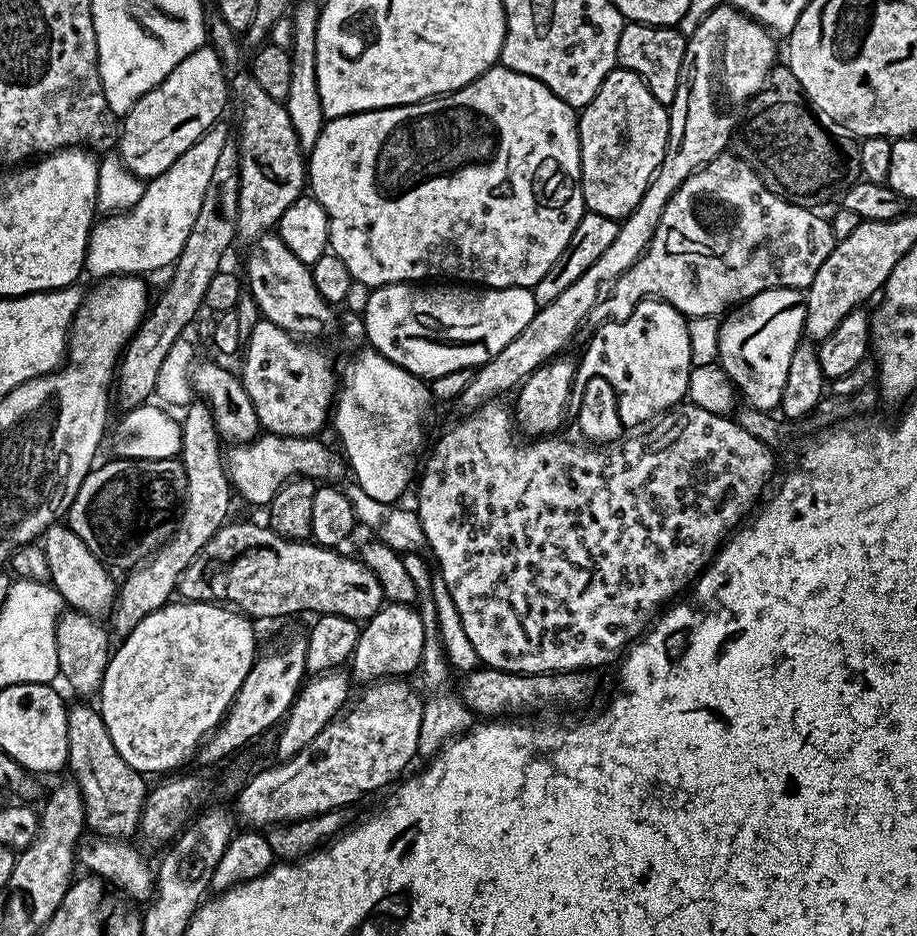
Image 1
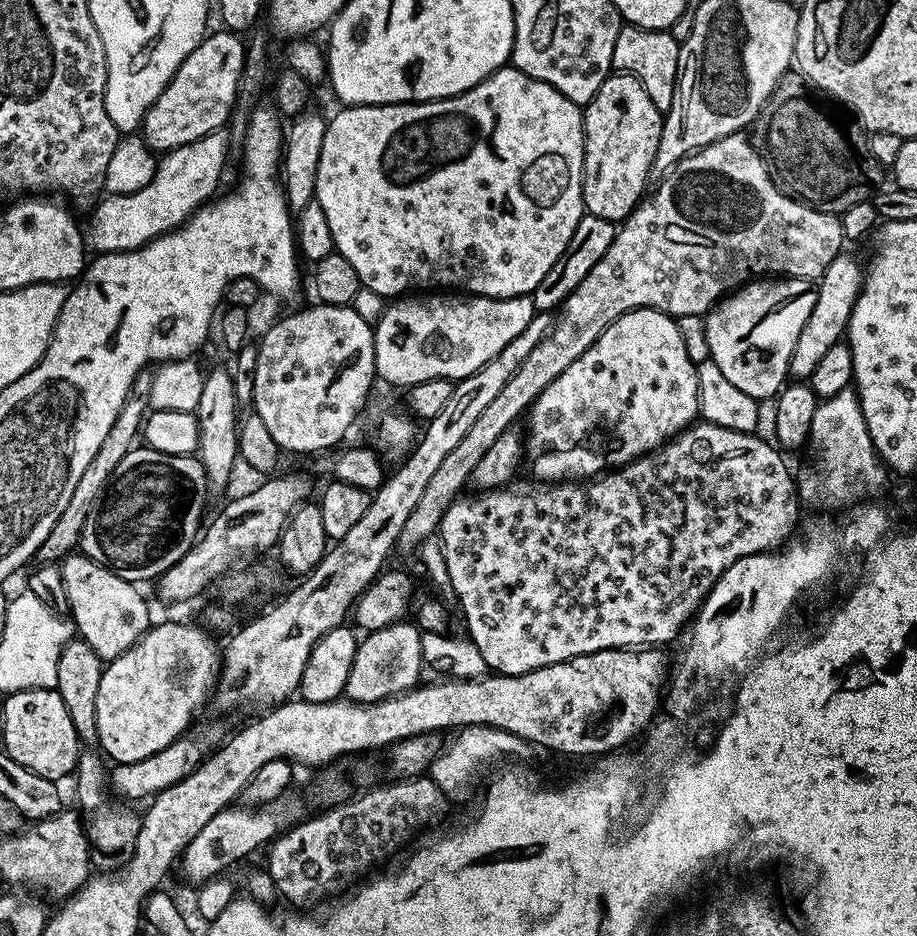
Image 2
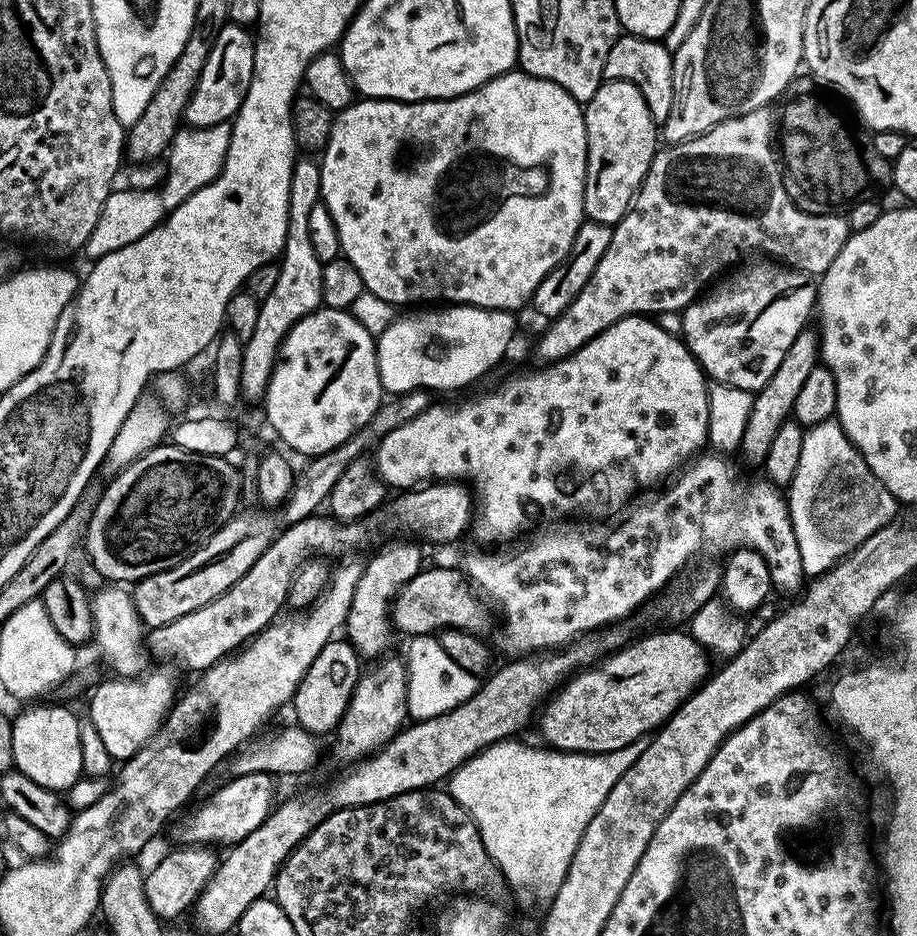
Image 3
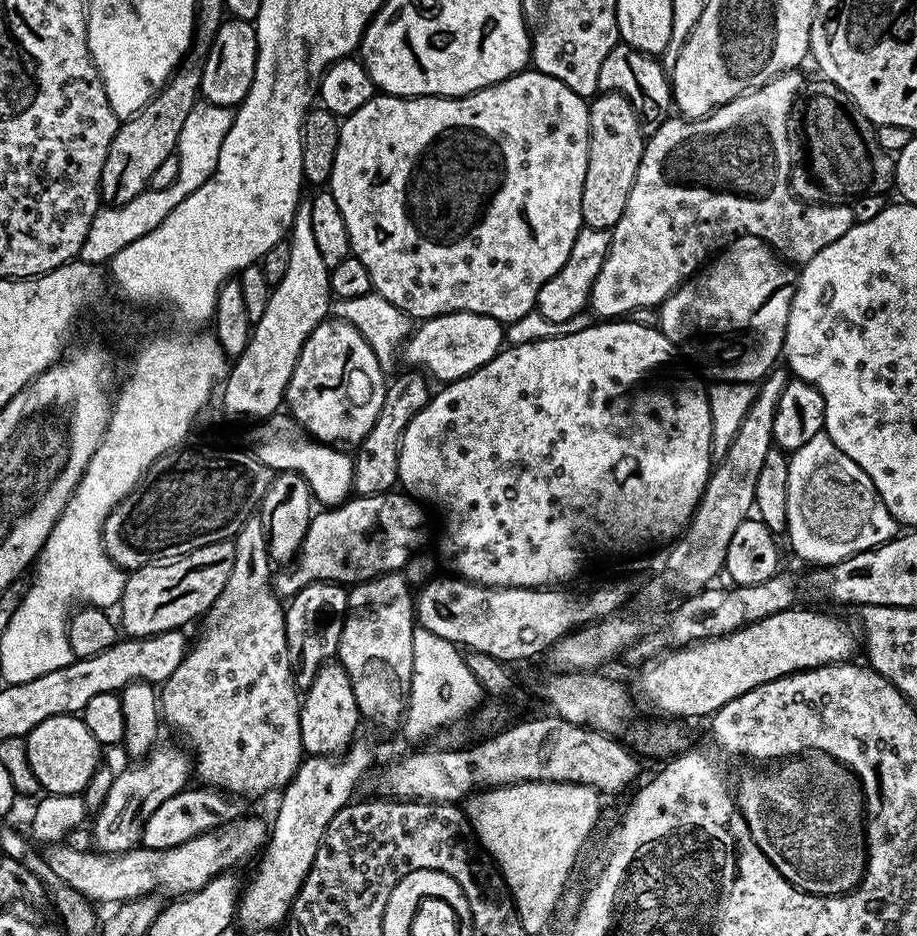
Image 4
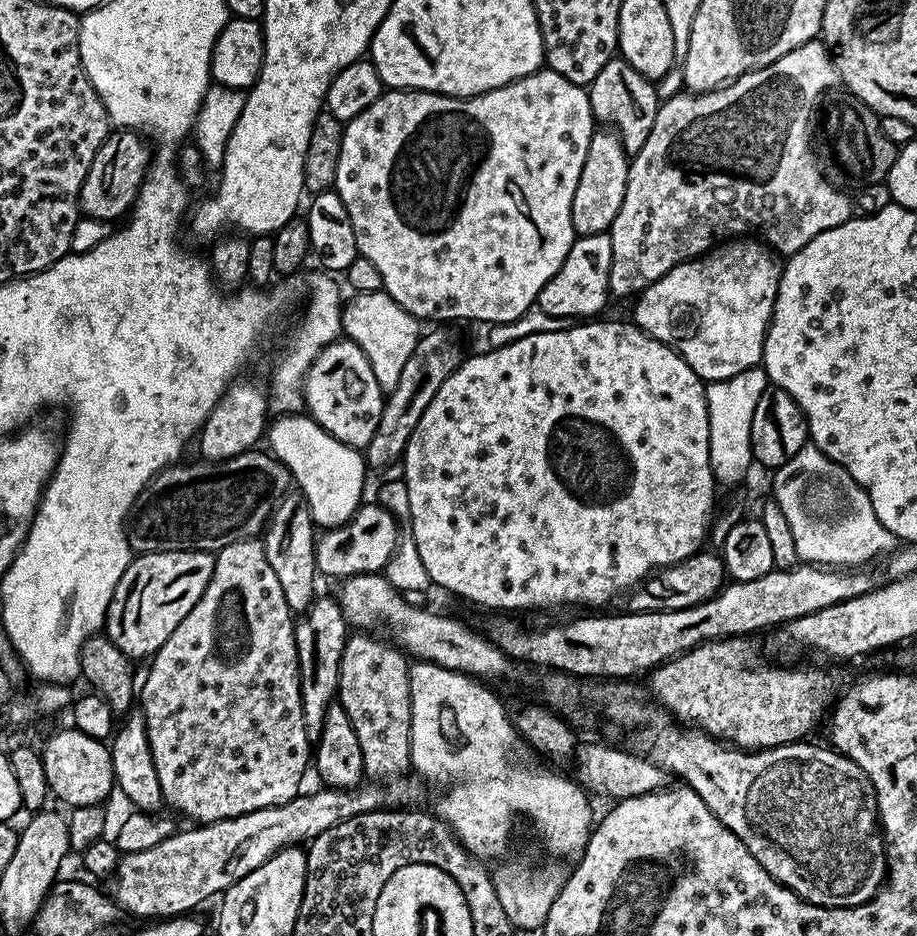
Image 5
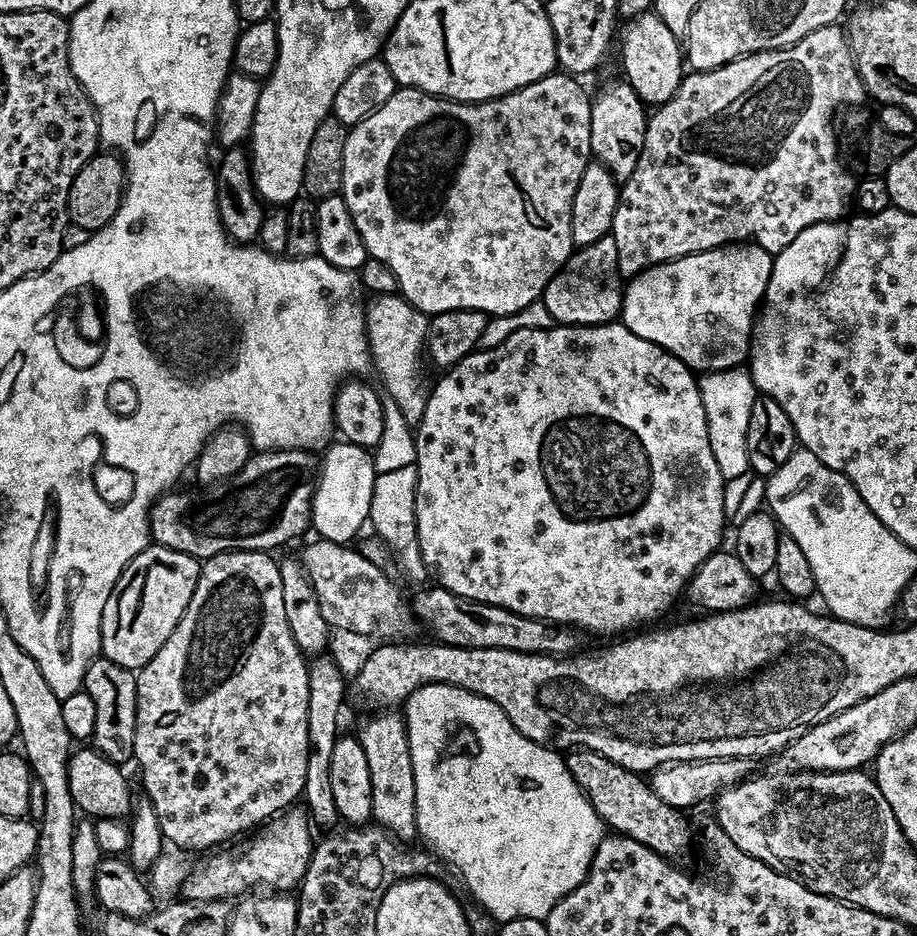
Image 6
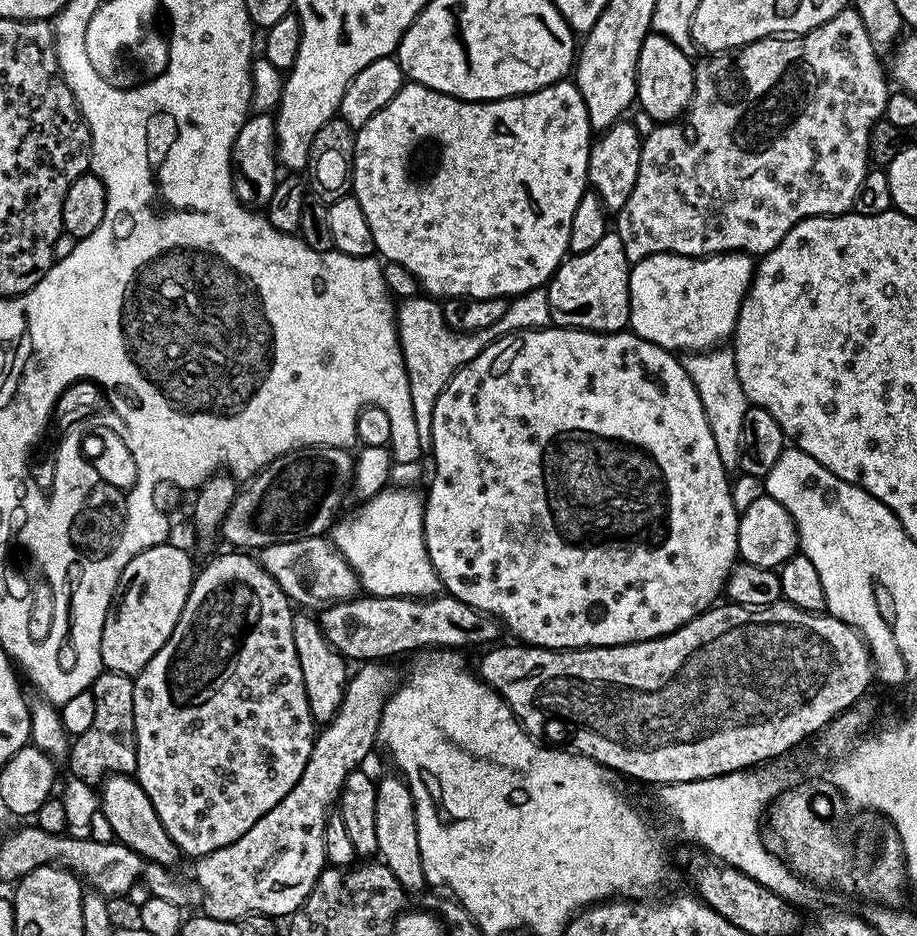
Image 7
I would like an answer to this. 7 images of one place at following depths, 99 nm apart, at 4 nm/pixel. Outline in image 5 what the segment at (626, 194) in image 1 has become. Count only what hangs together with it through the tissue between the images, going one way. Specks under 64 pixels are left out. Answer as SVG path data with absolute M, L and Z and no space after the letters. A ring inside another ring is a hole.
M611 130L593 131L572 203L572 225L577 237L602 234L611 229L614 218L618 218L622 210L622 198L626 198L629 163L630 157L624 151L620 135Z

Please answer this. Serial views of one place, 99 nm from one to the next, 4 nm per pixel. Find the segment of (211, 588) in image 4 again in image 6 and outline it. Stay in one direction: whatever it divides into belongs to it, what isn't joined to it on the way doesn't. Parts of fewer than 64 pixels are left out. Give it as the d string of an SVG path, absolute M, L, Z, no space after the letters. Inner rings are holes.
M149 546L143 548L122 570L106 606L102 606L100 623L100 652L103 659L118 662L118 666L139 670L145 668L162 650L162 642L170 638L174 626L182 618L194 586L200 577L201 561L195 556Z

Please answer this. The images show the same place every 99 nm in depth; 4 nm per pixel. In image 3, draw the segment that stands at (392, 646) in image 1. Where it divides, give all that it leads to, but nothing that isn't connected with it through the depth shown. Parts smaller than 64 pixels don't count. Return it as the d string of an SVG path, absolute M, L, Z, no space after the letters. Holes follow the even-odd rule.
M380 658L372 669L361 671L354 694L335 729L336 756L340 760L359 762L388 743L409 719L408 670L403 659Z

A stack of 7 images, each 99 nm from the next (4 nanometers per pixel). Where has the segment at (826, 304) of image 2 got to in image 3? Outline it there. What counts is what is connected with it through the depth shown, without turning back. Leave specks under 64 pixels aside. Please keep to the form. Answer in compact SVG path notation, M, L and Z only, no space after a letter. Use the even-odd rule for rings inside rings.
M805 326L798 334L798 338L790 342L790 350L786 350L782 362L778 362L778 370L770 374L770 382L766 382L766 386L762 386L760 391L753 395L753 406L738 447L739 454L744 455L750 463L756 466L763 465L770 445L774 443L774 434L778 434L778 426L782 426L792 416L794 401L798 399L798 393L802 391L810 370L818 367L819 360L820 338L817 329Z

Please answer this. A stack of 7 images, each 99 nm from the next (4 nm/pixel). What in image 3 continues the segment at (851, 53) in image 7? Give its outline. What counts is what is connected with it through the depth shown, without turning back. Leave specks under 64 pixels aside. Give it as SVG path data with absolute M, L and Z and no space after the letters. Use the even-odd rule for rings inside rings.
M767 107L750 110L746 114L730 118L726 122L715 124L713 128L706 130L700 136L683 140L681 144L670 144L661 147L657 151L656 157L650 162L650 170L646 174L644 183L641 184L639 192L636 193L632 207L612 228L610 246L606 246L606 254L602 254L602 262L598 262L594 274L590 274L590 282L586 282L586 286L582 286L578 298L574 298L574 302L570 302L570 306L566 311L561 316L555 317L549 323L552 325L541 334L540 341L536 344L536 356L540 359L540 362L551 362L566 358L578 351L583 344L590 342L598 334L602 334L602 330L606 330L614 322L625 320L628 316L644 316L645 314L655 314L662 311L683 313L684 309L696 301L713 281L723 277L737 263L735 260L739 258L740 252L748 252L751 248L756 252L760 252L756 254L767 254L769 257L783 262L789 268L797 268L803 272L808 272L813 278L819 277L830 266L830 262L834 262L834 258L838 258L838 250L842 250L842 246L850 235L848 221L840 214L815 216L809 212L804 212L788 197L788 192L784 188L785 175L782 171L782 164L774 151L774 116L773 113L771 116L768 111Z

